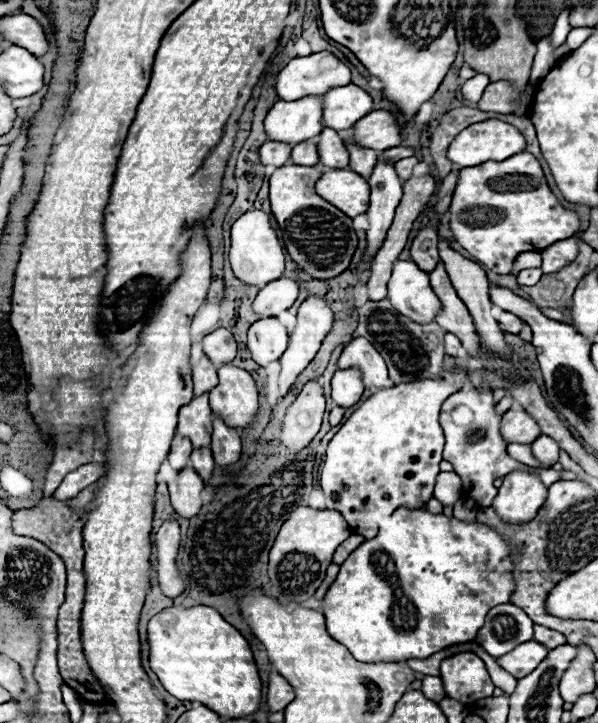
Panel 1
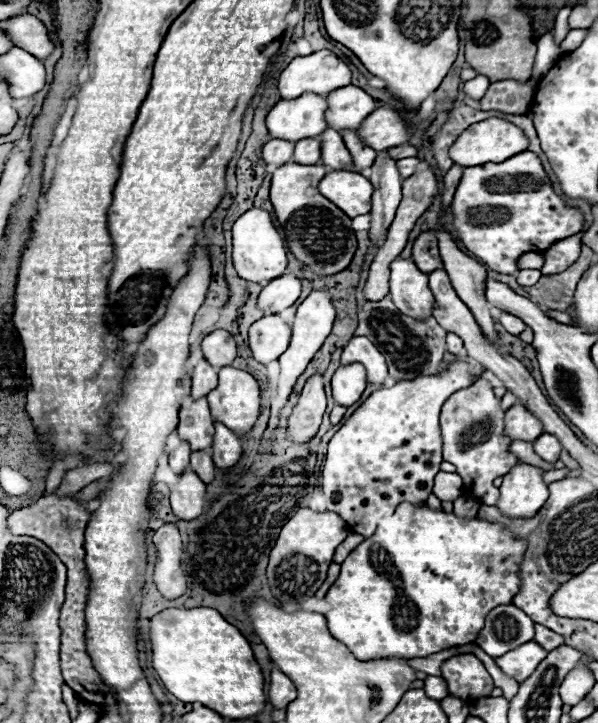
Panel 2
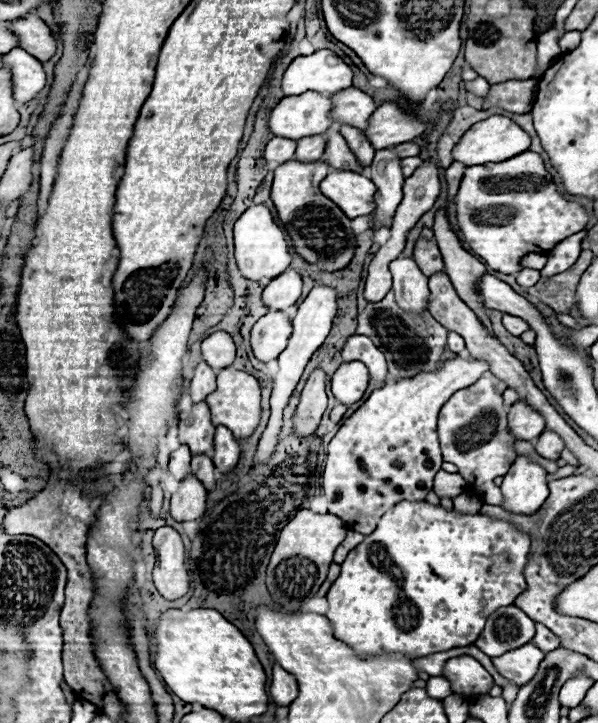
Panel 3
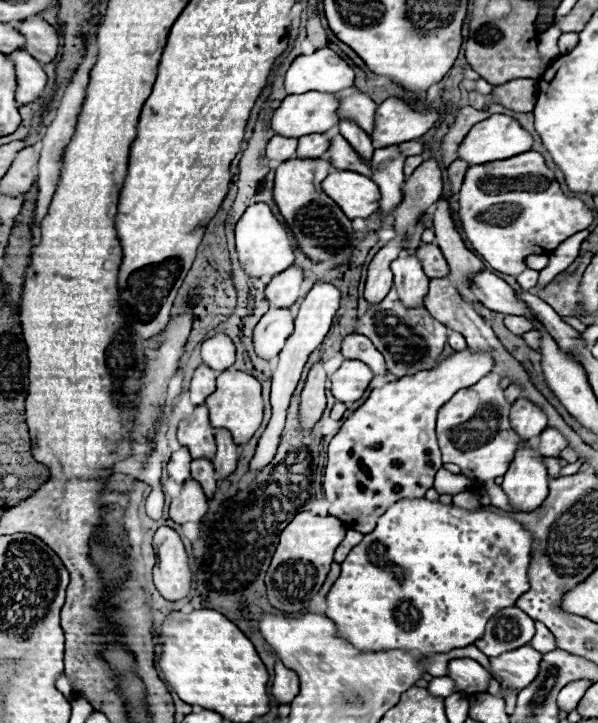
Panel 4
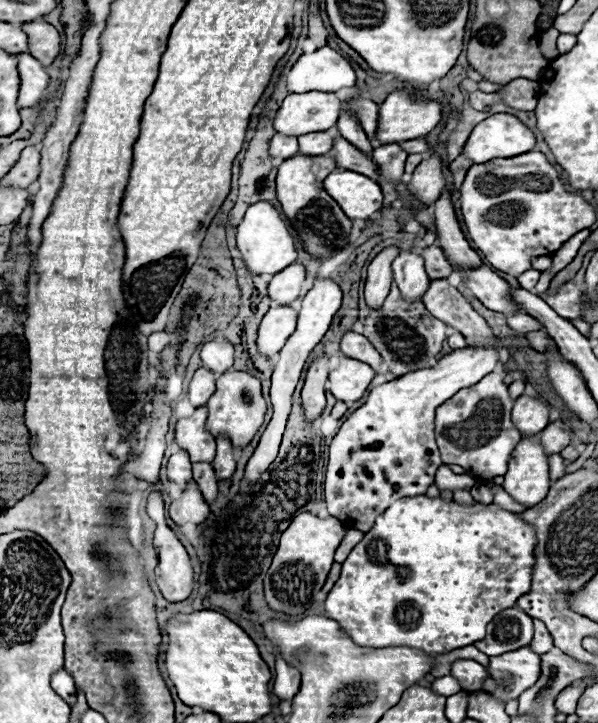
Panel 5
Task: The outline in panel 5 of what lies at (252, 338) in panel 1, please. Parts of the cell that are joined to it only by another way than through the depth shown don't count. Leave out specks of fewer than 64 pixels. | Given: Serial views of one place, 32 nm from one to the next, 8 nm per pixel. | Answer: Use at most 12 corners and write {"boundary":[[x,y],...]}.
{"boundary":[[272,306],[258,350],[274,356],[296,330],[292,306]]}

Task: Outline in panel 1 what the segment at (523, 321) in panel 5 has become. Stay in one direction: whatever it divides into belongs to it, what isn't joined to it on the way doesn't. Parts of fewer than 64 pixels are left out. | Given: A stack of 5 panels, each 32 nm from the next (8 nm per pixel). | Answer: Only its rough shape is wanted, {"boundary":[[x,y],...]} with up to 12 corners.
{"boundary":[[502,312],[498,322],[502,330],[518,334],[522,320],[510,312]]}

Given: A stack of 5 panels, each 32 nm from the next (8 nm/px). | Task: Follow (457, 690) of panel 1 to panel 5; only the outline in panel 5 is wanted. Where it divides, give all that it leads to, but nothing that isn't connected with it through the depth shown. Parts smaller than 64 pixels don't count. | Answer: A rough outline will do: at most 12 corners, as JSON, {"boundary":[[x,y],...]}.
{"boundary":[[472,660],[452,666],[464,692],[482,690],[488,678],[484,666]]}

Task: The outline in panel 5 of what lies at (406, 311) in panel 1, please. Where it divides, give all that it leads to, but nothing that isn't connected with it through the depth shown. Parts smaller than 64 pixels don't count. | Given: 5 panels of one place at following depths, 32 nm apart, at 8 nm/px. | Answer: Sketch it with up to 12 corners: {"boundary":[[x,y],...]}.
{"boundary":[[400,252],[392,272],[408,302],[420,300],[430,278],[420,254]]}

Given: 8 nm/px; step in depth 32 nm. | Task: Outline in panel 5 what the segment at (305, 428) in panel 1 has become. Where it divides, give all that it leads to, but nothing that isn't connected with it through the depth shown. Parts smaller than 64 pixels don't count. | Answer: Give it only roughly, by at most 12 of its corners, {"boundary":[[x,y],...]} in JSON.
{"boundary":[[316,356],[306,372],[302,404],[308,420],[326,406],[328,356]]}

